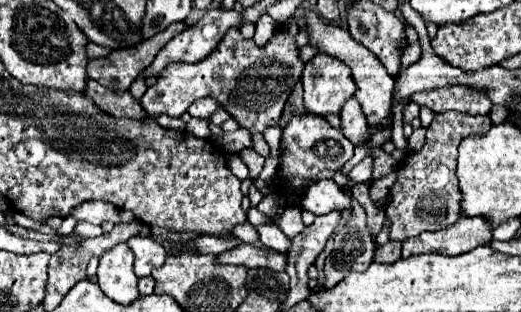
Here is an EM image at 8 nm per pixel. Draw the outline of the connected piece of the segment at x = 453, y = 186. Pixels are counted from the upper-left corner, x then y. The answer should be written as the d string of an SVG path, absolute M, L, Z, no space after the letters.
M445 112L437 114L427 128L427 142L421 152L407 154L399 166L399 178L389 192L389 206L385 210L391 220L391 240L415 238L421 232L437 232L461 218L461 190L457 180L457 148L461 140L471 134L489 130L489 116L471 116Z

